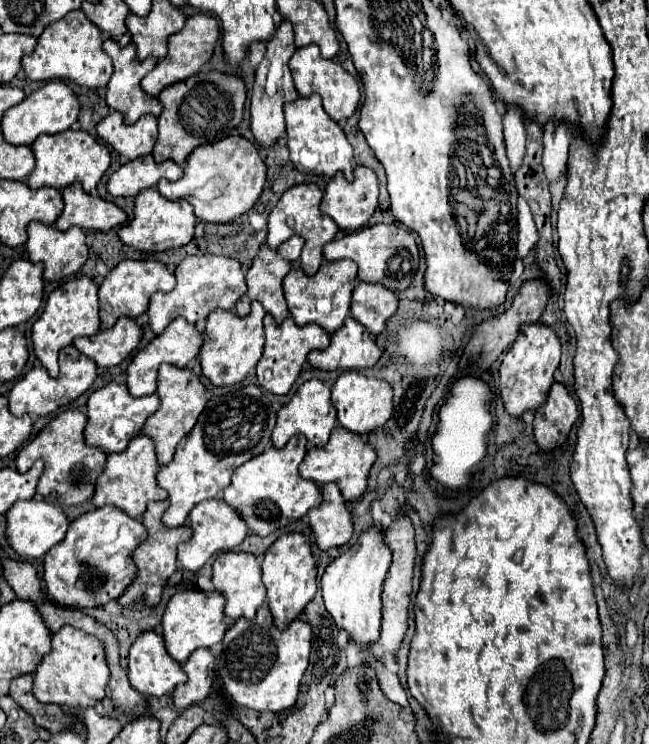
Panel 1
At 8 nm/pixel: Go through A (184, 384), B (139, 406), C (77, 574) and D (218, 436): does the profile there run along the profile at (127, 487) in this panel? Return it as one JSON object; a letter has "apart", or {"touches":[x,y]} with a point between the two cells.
{"A":{"touches":[154,446]},"B":{"touches":[127,445]},"C":{"touches":[118,508]},"D":{"touches":[161,485]}}

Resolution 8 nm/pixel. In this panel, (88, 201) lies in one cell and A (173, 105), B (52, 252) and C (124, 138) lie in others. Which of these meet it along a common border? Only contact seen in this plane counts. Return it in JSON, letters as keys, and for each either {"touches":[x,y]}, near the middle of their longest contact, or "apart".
{"A":"apart","B":{"touches":[71,227]},"C":"apart"}

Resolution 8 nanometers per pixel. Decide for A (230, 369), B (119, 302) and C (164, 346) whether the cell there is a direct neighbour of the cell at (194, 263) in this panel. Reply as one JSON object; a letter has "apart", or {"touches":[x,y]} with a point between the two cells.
{"A":{"touches":[218,308]},"B":{"touches":[163,292]},"C":{"touches":[172,320]}}

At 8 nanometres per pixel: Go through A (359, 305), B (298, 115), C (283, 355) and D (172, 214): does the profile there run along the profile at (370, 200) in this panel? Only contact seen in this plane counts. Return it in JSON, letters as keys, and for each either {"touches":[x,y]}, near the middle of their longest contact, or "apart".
{"A":"apart","B":{"touches":[345,175]},"C":"apart","D":"apart"}

